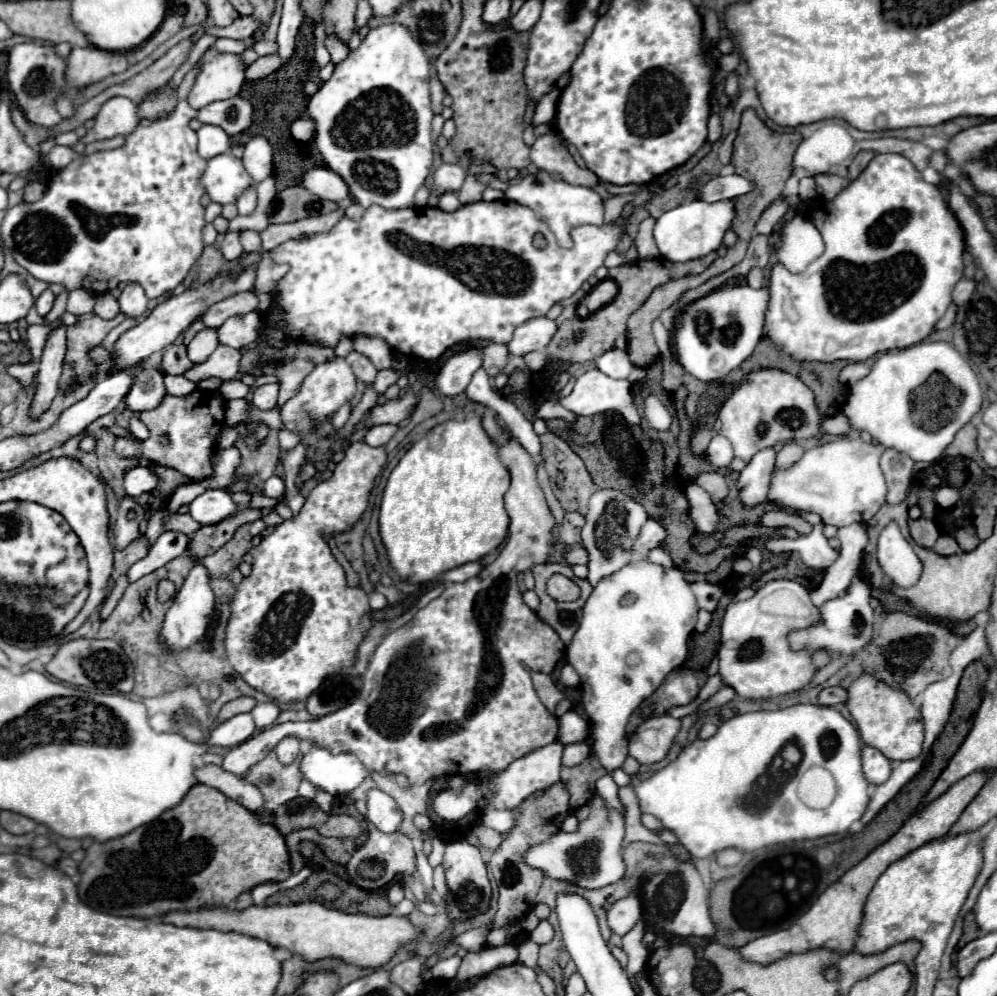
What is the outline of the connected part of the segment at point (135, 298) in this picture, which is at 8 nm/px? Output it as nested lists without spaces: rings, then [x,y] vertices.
[[[128,282],[124,286],[118,302],[120,302],[120,312],[122,314],[126,314],[128,318],[138,318],[138,316],[144,314],[148,298],[146,298],[146,294],[144,294],[144,290],[142,290],[140,284]]]

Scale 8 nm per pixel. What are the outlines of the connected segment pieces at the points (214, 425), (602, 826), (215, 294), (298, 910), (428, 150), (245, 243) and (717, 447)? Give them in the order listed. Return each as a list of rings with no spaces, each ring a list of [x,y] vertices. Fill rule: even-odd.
[[[196,388],[192,394],[186,394],[186,396],[166,394],[158,408],[148,410],[148,412],[138,412],[138,418],[150,430],[150,438],[138,442],[134,438],[118,436],[116,444],[114,444],[114,452],[120,458],[146,458],[154,464],[176,468],[190,480],[204,480],[212,474],[210,458],[216,450],[216,440],[218,440],[220,432],[226,428],[224,406],[226,406],[226,402],[220,396],[220,392]],[[162,434],[170,436],[168,444],[160,442]]]
[[[594,796],[590,808],[590,816],[578,824],[576,832],[568,834],[560,830],[548,842],[532,846],[526,854],[526,862],[554,880],[566,880],[584,888],[602,888],[618,882],[626,872],[626,864],[622,860],[624,816],[614,810],[606,810],[598,796]]]
[[[250,266],[246,272],[242,272],[236,280],[228,280],[228,278],[222,278],[222,276],[214,276],[212,282],[200,286],[200,288],[190,288],[186,292],[182,292],[180,296],[172,296],[168,298],[166,302],[158,304],[152,314],[140,322],[138,326],[126,330],[114,344],[114,352],[112,352],[112,358],[104,364],[96,364],[96,372],[94,372],[94,378],[104,378],[116,370],[124,370],[124,368],[130,368],[130,366],[136,366],[140,364],[144,358],[148,358],[152,352],[158,352],[158,350],[164,350],[168,344],[172,344],[180,332],[184,332],[196,318],[202,316],[202,312],[218,302],[218,300],[224,300],[236,292],[242,292],[242,290],[252,290],[254,286],[254,278],[256,278],[256,266]]]
[[[304,902],[290,906],[250,906],[242,912],[226,908],[204,908],[196,912],[170,912],[162,918],[174,926],[214,928],[220,932],[238,932],[250,938],[266,940],[274,948],[286,948],[306,962],[324,958],[340,958],[358,968],[380,968],[388,964],[398,950],[418,936],[416,926],[406,916],[368,916],[344,914],[322,906],[320,902]]]
[[[402,24],[378,26],[368,32],[360,48],[350,52],[348,58],[334,68],[334,74],[308,102],[308,118],[316,126],[314,144],[324,162],[344,178],[352,198],[364,208],[380,204],[382,208],[410,208],[414,194],[424,184],[432,168],[434,144],[430,138],[432,108],[430,108],[430,62],[422,46],[412,38],[410,30]]]
[[[245,230],[241,234],[241,244],[244,252],[252,252],[261,248],[261,238],[259,233],[252,230]]]
[[[716,434],[716,436],[710,440],[710,444],[708,444],[706,462],[712,464],[712,466],[716,466],[716,468],[726,468],[726,466],[730,466],[732,458],[734,458],[734,454],[732,454],[730,442],[728,442],[724,436]]]

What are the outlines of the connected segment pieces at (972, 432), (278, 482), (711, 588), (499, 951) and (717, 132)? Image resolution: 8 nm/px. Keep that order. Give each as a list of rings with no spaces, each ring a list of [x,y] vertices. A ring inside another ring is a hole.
[[[966,424],[958,430],[954,442],[946,448],[946,456],[974,458],[974,448],[976,448],[976,428],[972,424]]]
[[[270,476],[266,482],[264,482],[264,490],[262,490],[266,496],[270,498],[280,498],[284,494],[284,480],[280,476]]]
[[[692,582],[690,586],[696,596],[696,606],[712,612],[722,596],[722,588],[718,584],[710,584],[710,582]]]
[[[482,948],[480,952],[468,952],[462,960],[456,980],[468,980],[474,976],[484,976],[500,966],[508,966],[518,962],[516,948]]]
[[[712,114],[708,120],[708,142],[716,142],[722,136],[722,126],[718,114]]]

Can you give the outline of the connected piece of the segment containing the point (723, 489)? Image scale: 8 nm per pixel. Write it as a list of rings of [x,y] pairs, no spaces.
[[[702,472],[696,478],[696,484],[700,488],[704,488],[712,496],[714,502],[722,502],[728,494],[728,484],[720,472]]]

